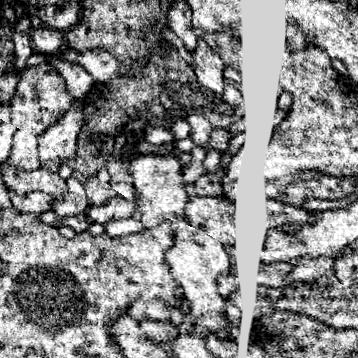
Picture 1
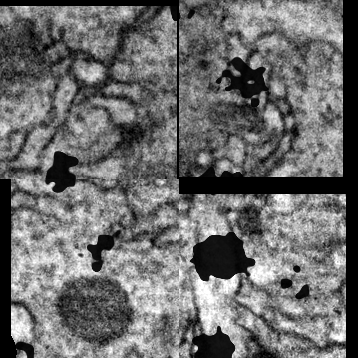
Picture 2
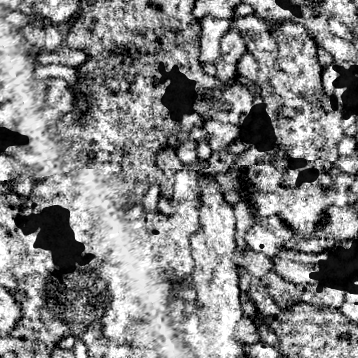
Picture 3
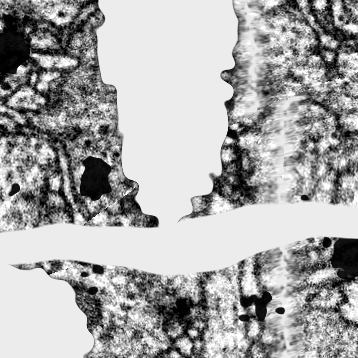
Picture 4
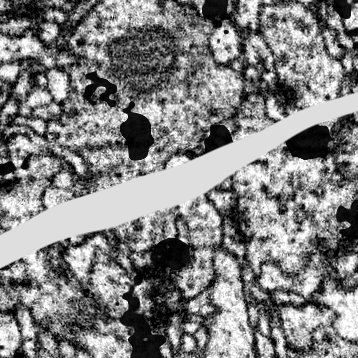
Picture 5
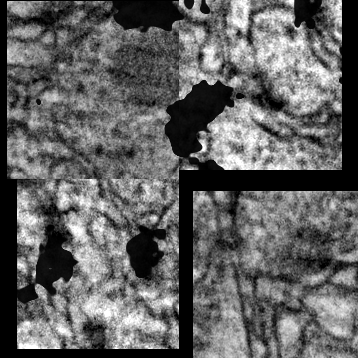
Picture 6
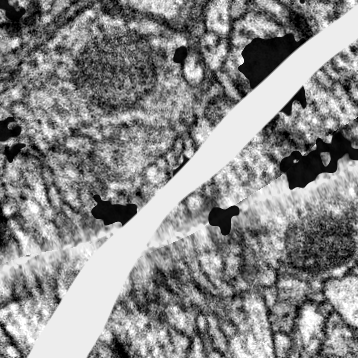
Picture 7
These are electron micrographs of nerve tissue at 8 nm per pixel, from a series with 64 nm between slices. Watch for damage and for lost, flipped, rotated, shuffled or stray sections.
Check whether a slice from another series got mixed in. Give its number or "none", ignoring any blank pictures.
none

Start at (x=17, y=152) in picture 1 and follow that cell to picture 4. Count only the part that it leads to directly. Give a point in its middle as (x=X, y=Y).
(x=25, y=100)

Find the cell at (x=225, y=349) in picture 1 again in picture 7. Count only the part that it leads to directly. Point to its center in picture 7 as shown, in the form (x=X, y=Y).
(x=284, y=343)

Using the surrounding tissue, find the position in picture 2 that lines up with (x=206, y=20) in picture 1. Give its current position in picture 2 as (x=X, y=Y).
(x=256, y=38)

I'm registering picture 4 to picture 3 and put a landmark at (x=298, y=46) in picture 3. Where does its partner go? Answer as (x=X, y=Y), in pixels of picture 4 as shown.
(x=302, y=37)

